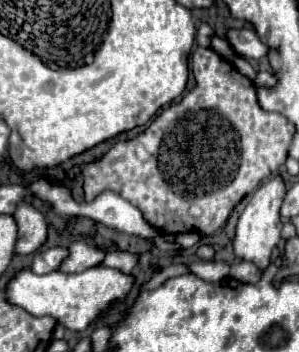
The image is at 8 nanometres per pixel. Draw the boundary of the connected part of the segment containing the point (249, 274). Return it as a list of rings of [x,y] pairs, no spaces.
[[[241,261],[241,263],[231,265],[231,275],[233,275],[235,279],[239,279],[241,283],[257,283],[263,273],[255,267],[255,263],[251,263],[251,261]]]

